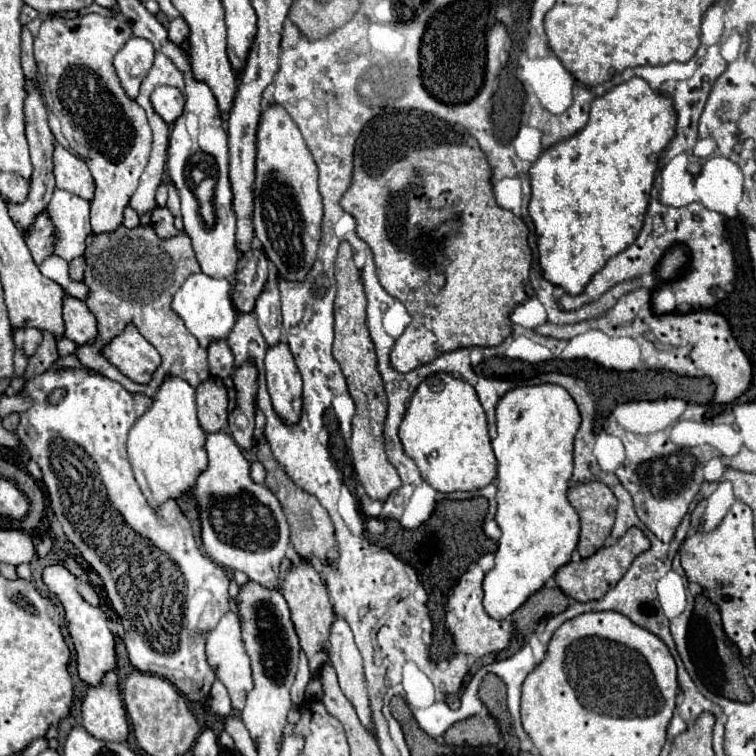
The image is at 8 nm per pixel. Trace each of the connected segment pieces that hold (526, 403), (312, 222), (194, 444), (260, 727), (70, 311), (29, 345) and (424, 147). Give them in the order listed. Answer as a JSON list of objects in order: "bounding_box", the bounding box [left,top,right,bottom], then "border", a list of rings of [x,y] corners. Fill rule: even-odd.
[{"bounding_box":[483,384,581,620],"border":[[[557,384],[521,386],[509,390],[497,404],[497,438],[493,440],[493,451],[499,462],[495,522],[503,534],[495,552],[495,566],[483,580],[483,606],[495,620],[505,620],[521,608],[531,594],[541,590],[545,582],[571,560],[577,548],[579,516],[567,500],[567,490],[573,472],[573,438],[579,424],[581,416],[577,404],[569,392]]]},{"bounding_box":[253,104,323,280],"border":[[[271,104],[261,114],[257,126],[253,228],[281,278],[303,280],[307,276],[321,240],[321,218],[323,204],[317,190],[317,164],[287,110]]]},{"bounding_box":[127,376,207,508],"border":[[[165,376],[151,400],[151,406],[129,430],[127,452],[143,496],[153,508],[157,508],[167,498],[179,500],[191,490],[201,470],[205,470],[207,458],[203,450],[205,432],[197,420],[195,388],[183,378]]]},{"bounding_box":[237,580,301,738],"border":[[[249,580],[239,588],[237,606],[241,616],[243,642],[251,658],[251,670],[255,682],[253,690],[247,694],[247,704],[241,710],[243,722],[251,738],[257,738],[263,732],[273,732],[275,736],[281,736],[281,730],[287,724],[287,714],[293,706],[289,688],[295,680],[299,650],[301,650],[299,638],[291,622],[289,606],[279,588],[265,588],[253,580]]]},{"bounding_box":[63,296,97,346],"border":[[[65,296],[63,298],[63,322],[65,322],[65,336],[73,340],[77,346],[89,344],[97,336],[97,322],[83,300]]]},{"bounding_box":[13,328,41,356],"border":[[[23,328],[23,330],[15,330],[13,332],[13,338],[15,338],[15,346],[21,348],[27,356],[33,356],[35,350],[39,348],[41,344],[41,332],[37,328]]]},{"bounding_box":[339,110,533,374],"border":[[[409,110],[409,112],[393,112],[393,114],[377,116],[363,128],[363,132],[357,138],[353,180],[351,180],[351,186],[347,188],[347,192],[343,194],[343,198],[339,200],[339,204],[345,212],[349,212],[355,218],[357,236],[369,244],[373,258],[377,262],[375,266],[377,266],[377,276],[379,276],[381,286],[393,298],[403,302],[409,316],[411,316],[411,324],[405,328],[401,338],[395,342],[391,356],[389,356],[391,366],[401,374],[411,372],[417,366],[433,362],[443,352],[451,352],[451,350],[457,350],[457,348],[471,348],[471,346],[499,346],[507,336],[511,336],[511,320],[509,320],[511,310],[517,304],[521,304],[521,302],[525,302],[527,298],[533,296],[533,288],[529,284],[529,266],[531,266],[531,248],[527,246],[529,230],[519,216],[497,206],[489,180],[491,180],[491,168],[489,168],[485,154],[481,152],[477,140],[473,136],[469,136],[461,126],[449,124],[449,122],[445,122],[437,116],[425,114],[425,112]]]}]

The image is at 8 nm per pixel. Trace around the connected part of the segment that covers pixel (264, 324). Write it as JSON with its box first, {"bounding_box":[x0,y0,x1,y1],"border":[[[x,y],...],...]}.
{"bounding_box":[255,280,281,346],"border":[[[267,280],[263,292],[257,296],[255,302],[255,318],[259,324],[259,330],[269,346],[277,344],[281,340],[281,300],[279,300],[279,288],[277,280]]]}

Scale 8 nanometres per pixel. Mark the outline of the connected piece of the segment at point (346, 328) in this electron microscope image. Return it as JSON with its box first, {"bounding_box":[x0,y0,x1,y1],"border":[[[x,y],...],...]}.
{"bounding_box":[333,242,401,502],"border":[[[341,242],[339,254],[335,260],[335,280],[337,280],[337,296],[335,296],[335,342],[333,342],[333,358],[341,366],[349,394],[355,402],[355,416],[353,416],[353,436],[351,436],[351,458],[355,474],[363,484],[367,496],[371,500],[385,502],[391,492],[401,486],[399,474],[395,466],[387,460],[385,444],[383,444],[383,422],[387,414],[387,396],[383,390],[381,376],[377,372],[377,358],[375,346],[371,342],[367,324],[365,324],[365,308],[367,298],[363,292],[363,282],[359,270],[353,264],[353,248],[349,242]]]}

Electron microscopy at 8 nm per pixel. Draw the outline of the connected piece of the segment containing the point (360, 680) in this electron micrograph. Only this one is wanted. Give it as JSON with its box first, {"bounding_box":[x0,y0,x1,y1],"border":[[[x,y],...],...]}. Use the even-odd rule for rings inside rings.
{"bounding_box":[327,616,373,728],"border":[[[335,616],[331,624],[331,634],[327,640],[329,658],[337,670],[339,686],[349,702],[355,706],[357,716],[365,728],[373,728],[371,706],[367,696],[367,682],[363,674],[363,658],[355,646],[353,632],[345,618]]]}

